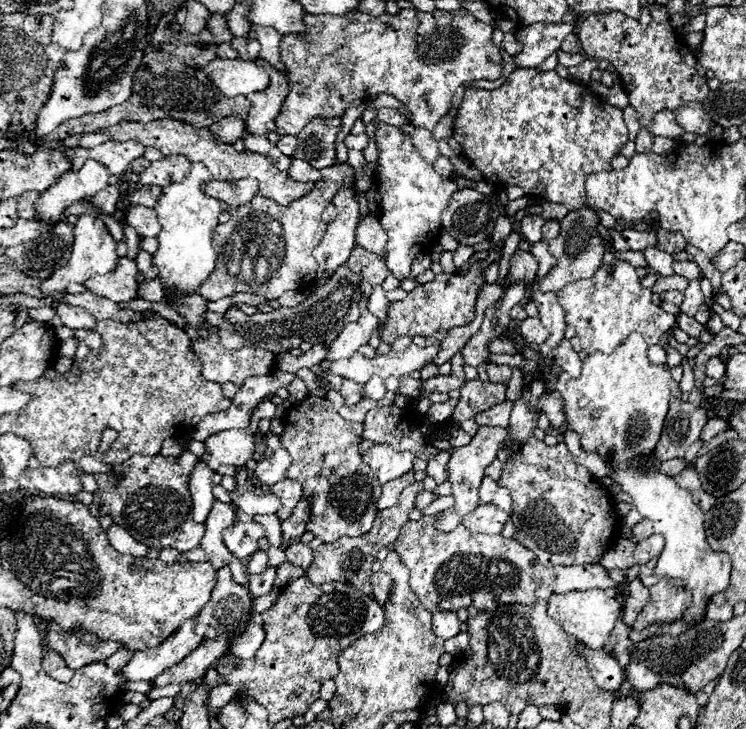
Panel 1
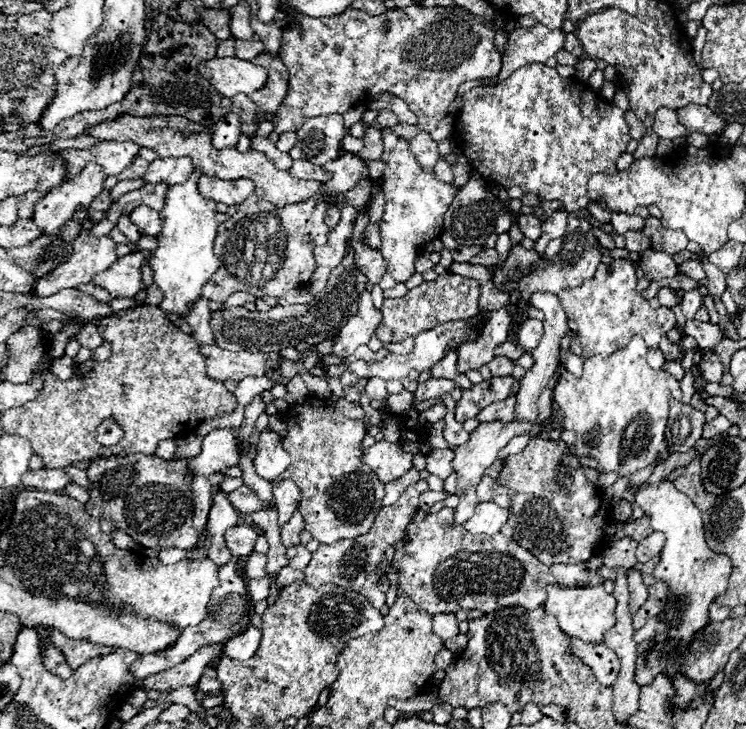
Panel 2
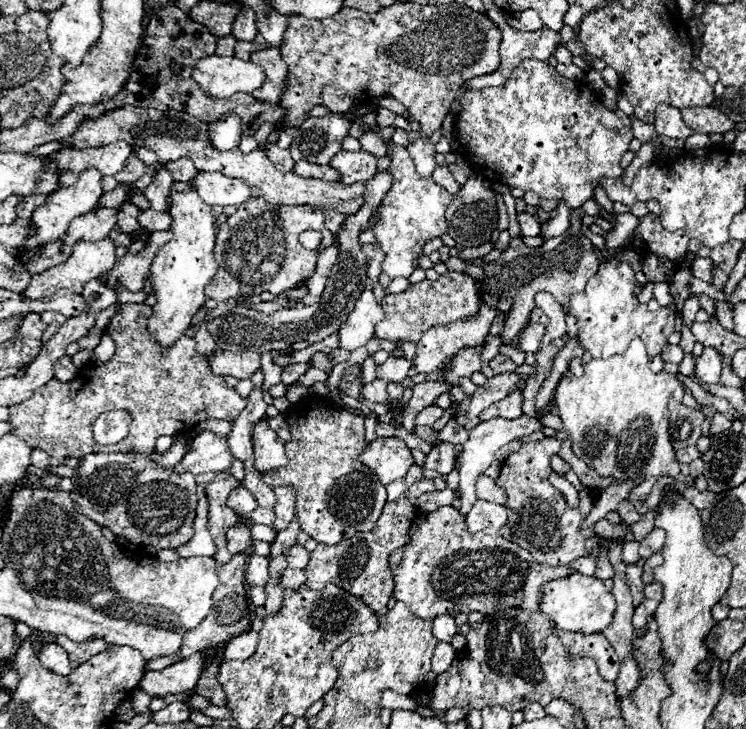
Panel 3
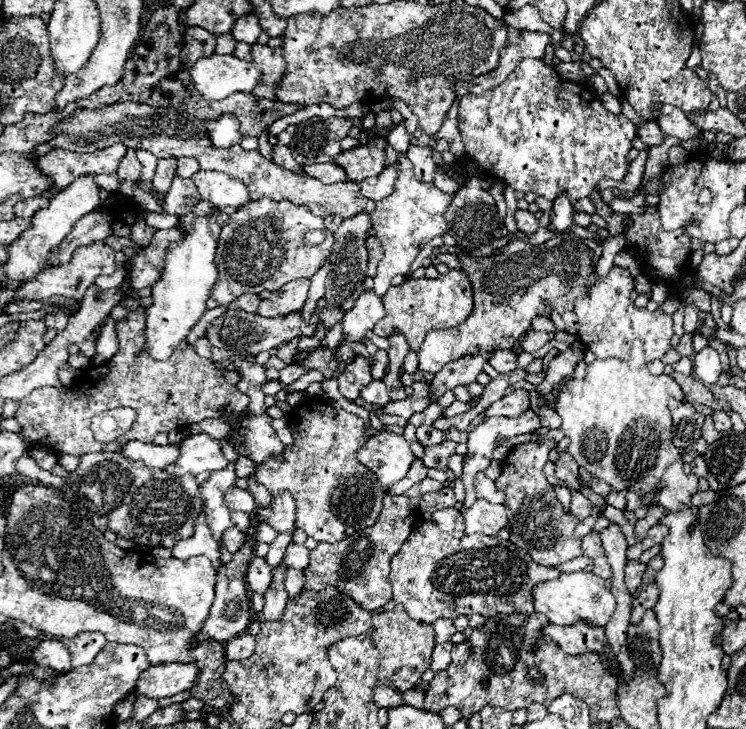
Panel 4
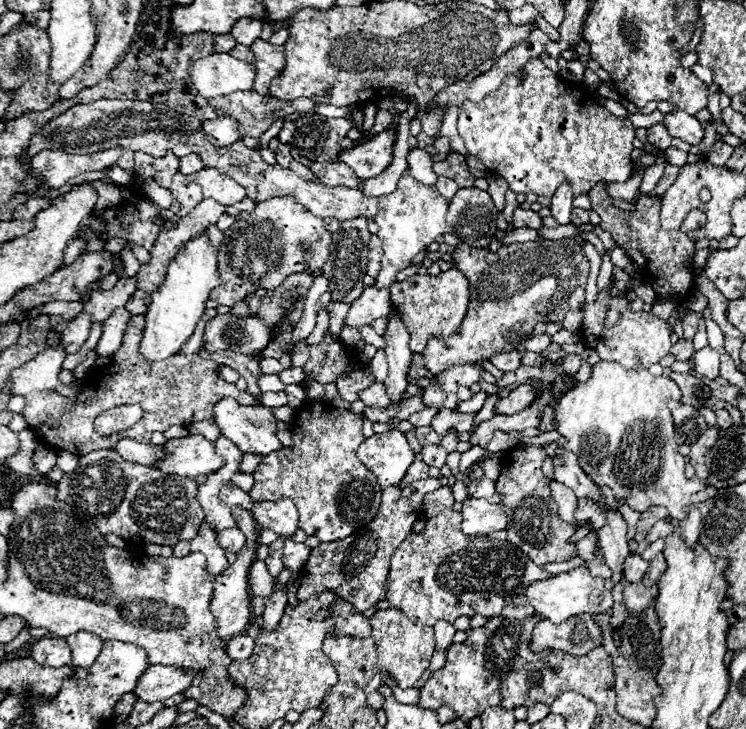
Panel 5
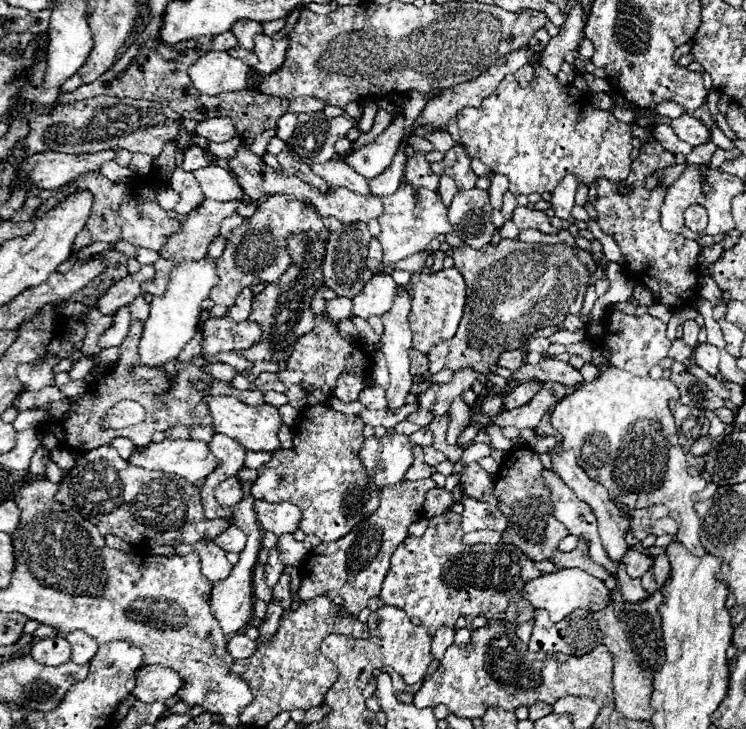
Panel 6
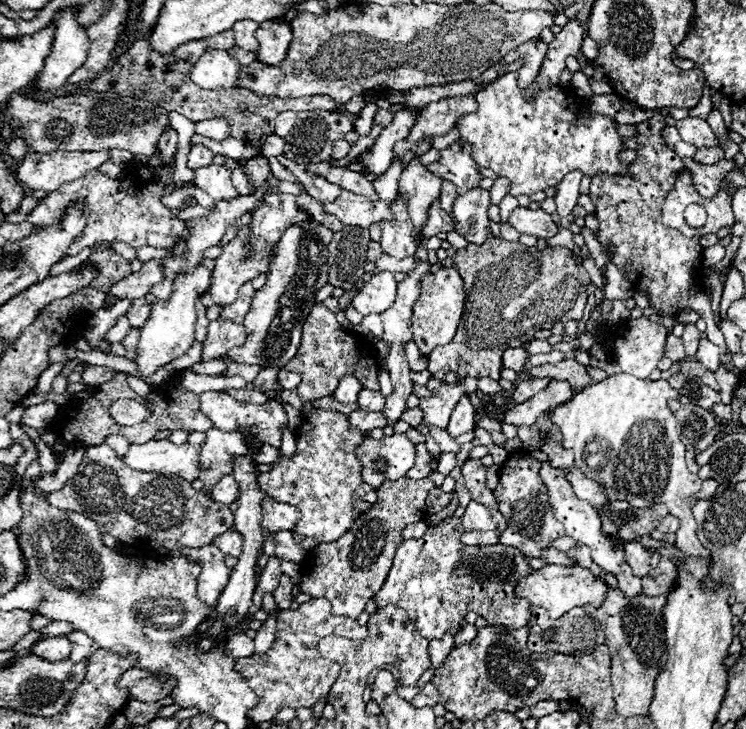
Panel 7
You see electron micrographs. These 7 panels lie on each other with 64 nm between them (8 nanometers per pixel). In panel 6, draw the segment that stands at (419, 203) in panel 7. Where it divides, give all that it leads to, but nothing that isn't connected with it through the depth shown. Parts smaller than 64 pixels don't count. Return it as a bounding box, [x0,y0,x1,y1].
[402,152,438,190]

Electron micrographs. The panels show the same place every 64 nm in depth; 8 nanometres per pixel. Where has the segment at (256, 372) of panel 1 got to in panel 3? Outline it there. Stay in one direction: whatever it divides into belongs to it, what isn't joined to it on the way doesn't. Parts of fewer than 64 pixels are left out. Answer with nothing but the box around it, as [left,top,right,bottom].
[208,352,260,378]

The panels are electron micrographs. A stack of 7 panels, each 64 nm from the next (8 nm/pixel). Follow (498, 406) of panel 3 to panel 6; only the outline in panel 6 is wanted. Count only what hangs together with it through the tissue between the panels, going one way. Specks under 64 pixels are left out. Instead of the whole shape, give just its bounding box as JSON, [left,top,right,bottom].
[504,382,542,410]

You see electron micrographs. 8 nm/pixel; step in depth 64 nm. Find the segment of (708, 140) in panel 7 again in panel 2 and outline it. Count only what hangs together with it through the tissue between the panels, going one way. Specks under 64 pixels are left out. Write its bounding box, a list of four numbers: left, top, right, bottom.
[652,108,690,140]

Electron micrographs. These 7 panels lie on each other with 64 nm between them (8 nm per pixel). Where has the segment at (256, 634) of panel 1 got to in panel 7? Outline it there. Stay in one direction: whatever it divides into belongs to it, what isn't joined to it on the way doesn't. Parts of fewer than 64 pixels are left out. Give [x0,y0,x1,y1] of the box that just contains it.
[226,634,254,660]

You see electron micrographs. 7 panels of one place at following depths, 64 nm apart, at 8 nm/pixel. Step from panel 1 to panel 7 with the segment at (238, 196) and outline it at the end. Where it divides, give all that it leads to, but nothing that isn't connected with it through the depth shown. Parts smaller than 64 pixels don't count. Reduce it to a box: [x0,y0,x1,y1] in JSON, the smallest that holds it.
[194,164,238,200]

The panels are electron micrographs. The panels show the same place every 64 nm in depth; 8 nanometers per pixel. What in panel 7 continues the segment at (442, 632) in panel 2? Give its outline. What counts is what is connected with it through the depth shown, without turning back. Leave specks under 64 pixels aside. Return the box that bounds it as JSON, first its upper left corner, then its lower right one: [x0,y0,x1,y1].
[430,634,454,668]

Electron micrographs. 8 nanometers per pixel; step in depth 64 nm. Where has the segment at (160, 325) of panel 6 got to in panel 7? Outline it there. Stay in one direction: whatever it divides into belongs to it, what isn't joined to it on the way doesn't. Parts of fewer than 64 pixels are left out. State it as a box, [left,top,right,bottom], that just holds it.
[136,264,212,376]

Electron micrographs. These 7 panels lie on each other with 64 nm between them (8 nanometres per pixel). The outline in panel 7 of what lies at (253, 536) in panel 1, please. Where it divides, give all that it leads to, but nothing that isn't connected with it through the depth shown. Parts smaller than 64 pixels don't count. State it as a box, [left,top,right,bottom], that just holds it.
[212,528,242,556]

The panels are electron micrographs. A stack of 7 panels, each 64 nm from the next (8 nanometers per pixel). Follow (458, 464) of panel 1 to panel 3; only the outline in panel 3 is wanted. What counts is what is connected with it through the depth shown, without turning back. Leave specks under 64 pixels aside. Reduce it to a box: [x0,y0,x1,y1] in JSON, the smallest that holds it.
[458,416,542,518]

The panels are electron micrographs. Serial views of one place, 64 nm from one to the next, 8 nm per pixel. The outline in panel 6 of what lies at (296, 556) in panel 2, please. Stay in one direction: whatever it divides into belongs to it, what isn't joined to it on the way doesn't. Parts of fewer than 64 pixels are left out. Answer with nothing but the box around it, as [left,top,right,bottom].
[278,534,308,568]

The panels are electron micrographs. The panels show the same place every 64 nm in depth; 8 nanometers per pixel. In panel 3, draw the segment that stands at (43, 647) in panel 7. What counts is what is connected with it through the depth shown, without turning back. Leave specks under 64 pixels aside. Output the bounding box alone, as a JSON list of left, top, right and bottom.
[38,644,72,676]

